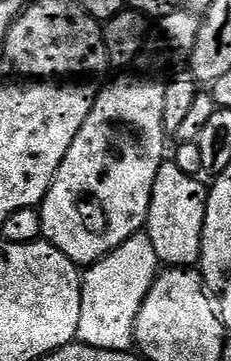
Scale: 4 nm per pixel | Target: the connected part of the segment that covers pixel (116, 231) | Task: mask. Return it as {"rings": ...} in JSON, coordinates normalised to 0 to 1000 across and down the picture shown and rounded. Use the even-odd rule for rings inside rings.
{"rings":[[[580,199],[532,202],[545,208],[498,227],[463,224],[429,249],[398,310],[381,310],[381,332],[364,332],[364,355],[329,366],[329,388],[312,388],[312,410],[294,410],[216,529],[173,565],[182,659],[355,742],[468,709],[628,629],[658,510],[675,510],[675,476],[693,476],[723,435],[727,366],[710,355],[719,227],[680,227],[649,205],[563,202]]]}

